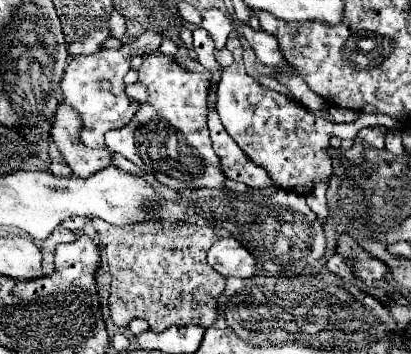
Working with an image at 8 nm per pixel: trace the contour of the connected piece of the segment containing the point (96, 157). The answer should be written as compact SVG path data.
M59 104L59 110L53 120L51 140L57 144L65 164L73 170L75 176L87 178L107 166L111 166L111 152L107 148L87 148L79 142L79 114L65 104Z

